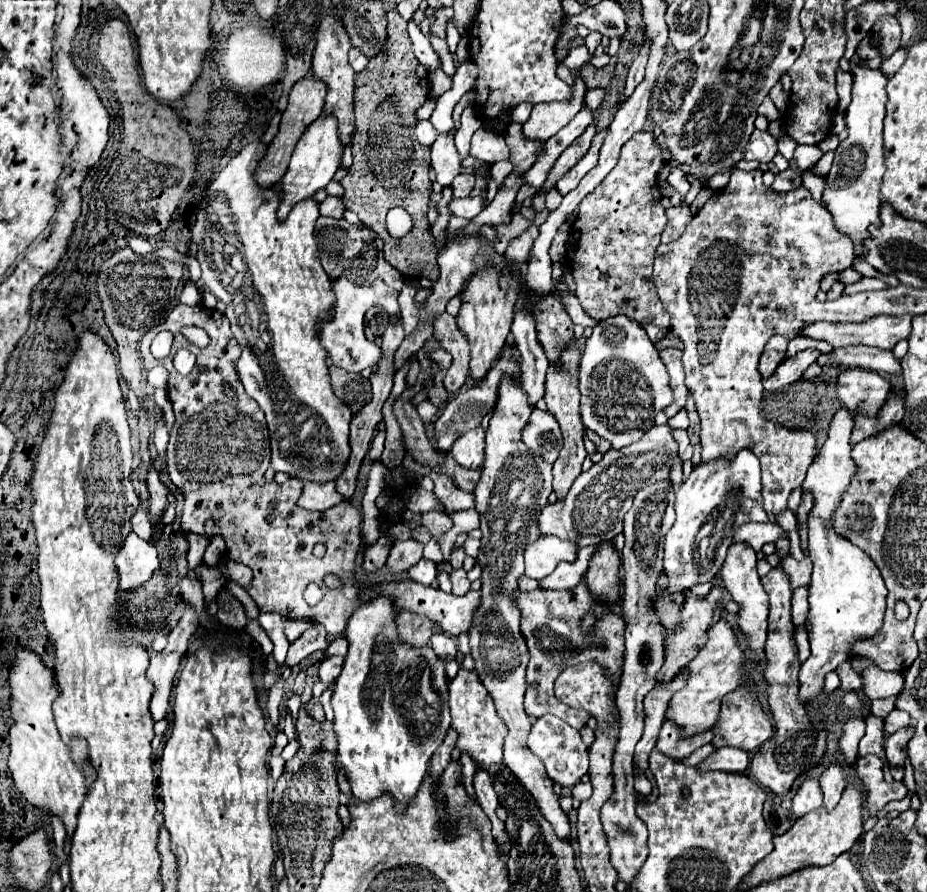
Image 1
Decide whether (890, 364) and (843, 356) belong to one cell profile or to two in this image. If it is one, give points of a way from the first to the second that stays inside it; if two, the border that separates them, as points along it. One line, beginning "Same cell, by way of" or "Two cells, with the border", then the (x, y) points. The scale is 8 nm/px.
Same cell, by way of (866, 358)

